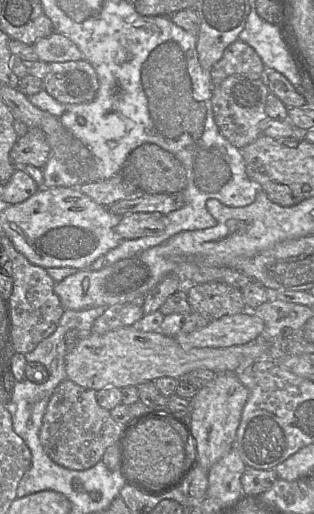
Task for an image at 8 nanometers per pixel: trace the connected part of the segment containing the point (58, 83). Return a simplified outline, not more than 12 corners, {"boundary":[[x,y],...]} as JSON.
{"boundary":[[84,59],[49,63],[44,90],[63,104],[89,103],[99,89]]}

